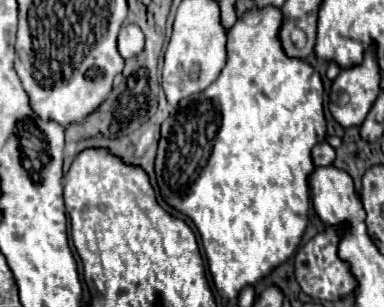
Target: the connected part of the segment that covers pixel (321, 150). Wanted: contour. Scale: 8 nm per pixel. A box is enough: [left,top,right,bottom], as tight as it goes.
[312,140,334,166]

